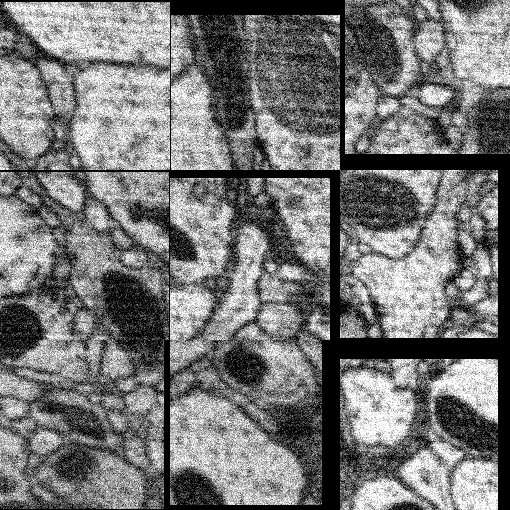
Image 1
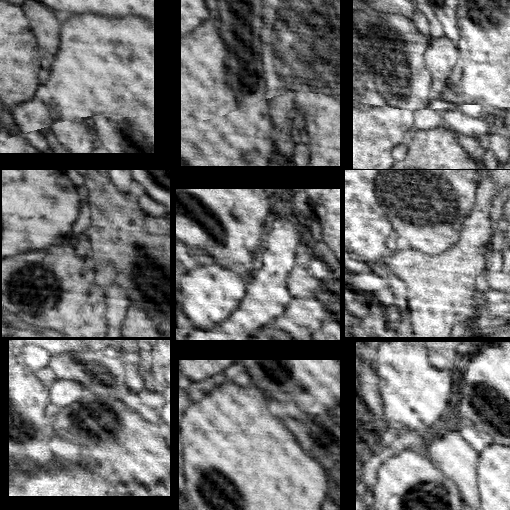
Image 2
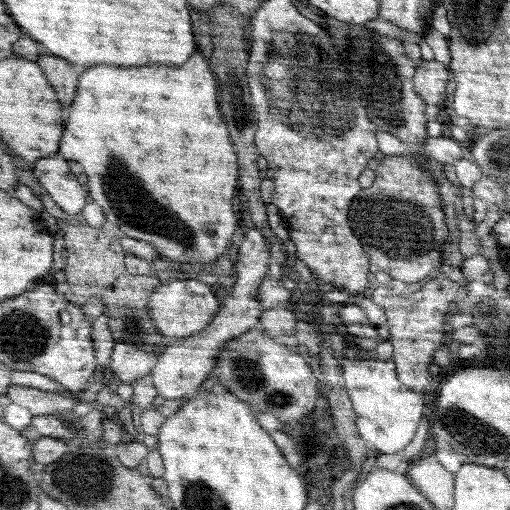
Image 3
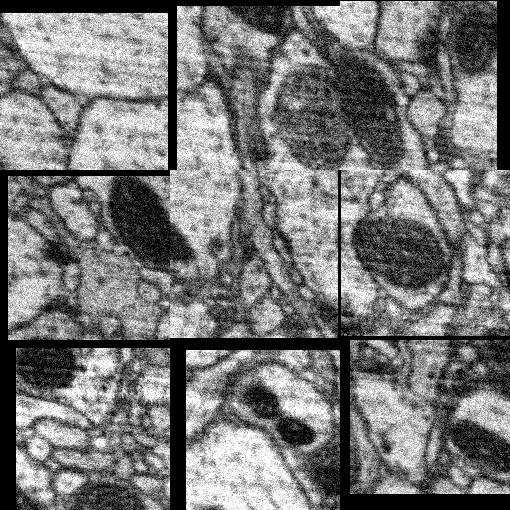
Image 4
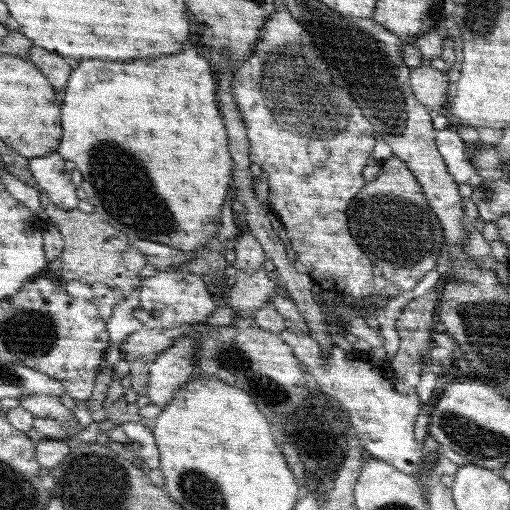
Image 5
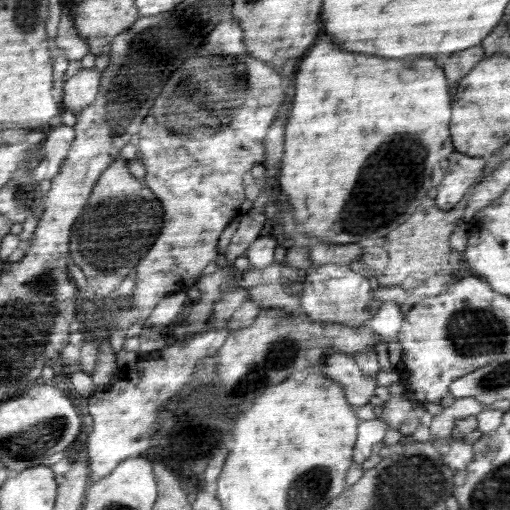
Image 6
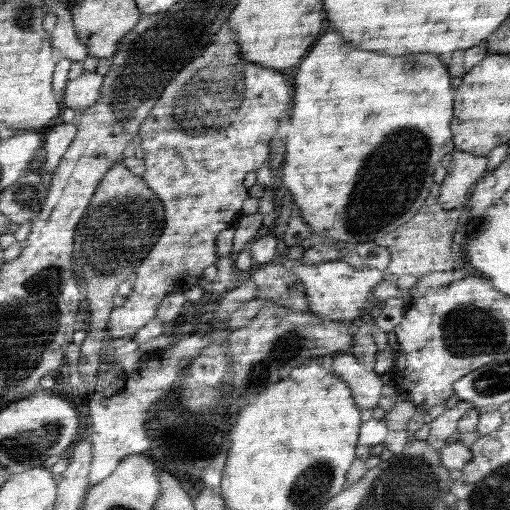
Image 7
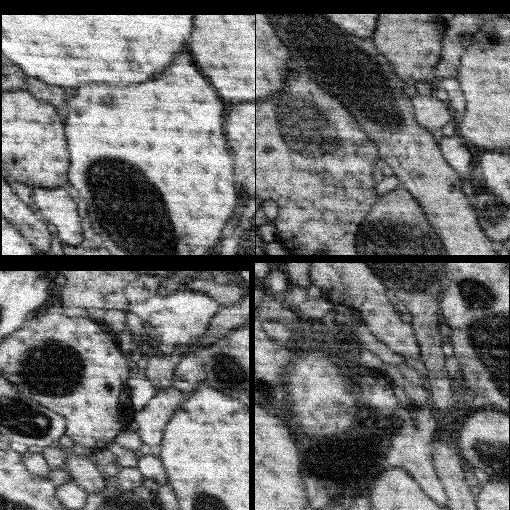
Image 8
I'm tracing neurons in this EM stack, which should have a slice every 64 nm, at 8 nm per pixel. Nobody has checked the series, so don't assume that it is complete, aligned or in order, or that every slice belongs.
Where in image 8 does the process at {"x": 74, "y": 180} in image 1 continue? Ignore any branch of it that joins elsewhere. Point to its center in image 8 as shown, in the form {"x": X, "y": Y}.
{"x": 56, "y": 205}

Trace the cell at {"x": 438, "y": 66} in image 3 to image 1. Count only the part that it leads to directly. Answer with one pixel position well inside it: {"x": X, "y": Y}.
{"x": 429, "y": 41}

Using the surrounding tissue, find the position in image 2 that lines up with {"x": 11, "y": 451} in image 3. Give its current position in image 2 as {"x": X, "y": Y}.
{"x": 28, "y": 393}

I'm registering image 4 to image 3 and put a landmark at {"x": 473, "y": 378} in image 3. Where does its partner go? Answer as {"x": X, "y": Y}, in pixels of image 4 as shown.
{"x": 487, "y": 392}

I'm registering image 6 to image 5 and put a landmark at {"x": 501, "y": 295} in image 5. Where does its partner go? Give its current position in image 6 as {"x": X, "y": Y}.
{"x": 8, "y": 295}

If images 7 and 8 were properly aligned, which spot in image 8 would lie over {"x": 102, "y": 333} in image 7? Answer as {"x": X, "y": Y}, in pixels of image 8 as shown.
{"x": 423, "y": 348}

